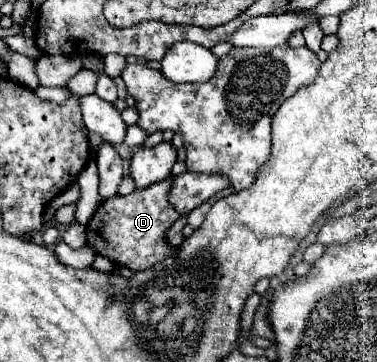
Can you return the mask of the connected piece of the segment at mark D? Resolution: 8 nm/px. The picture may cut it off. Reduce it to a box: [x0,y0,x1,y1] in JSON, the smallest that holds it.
[86,174,180,272]

